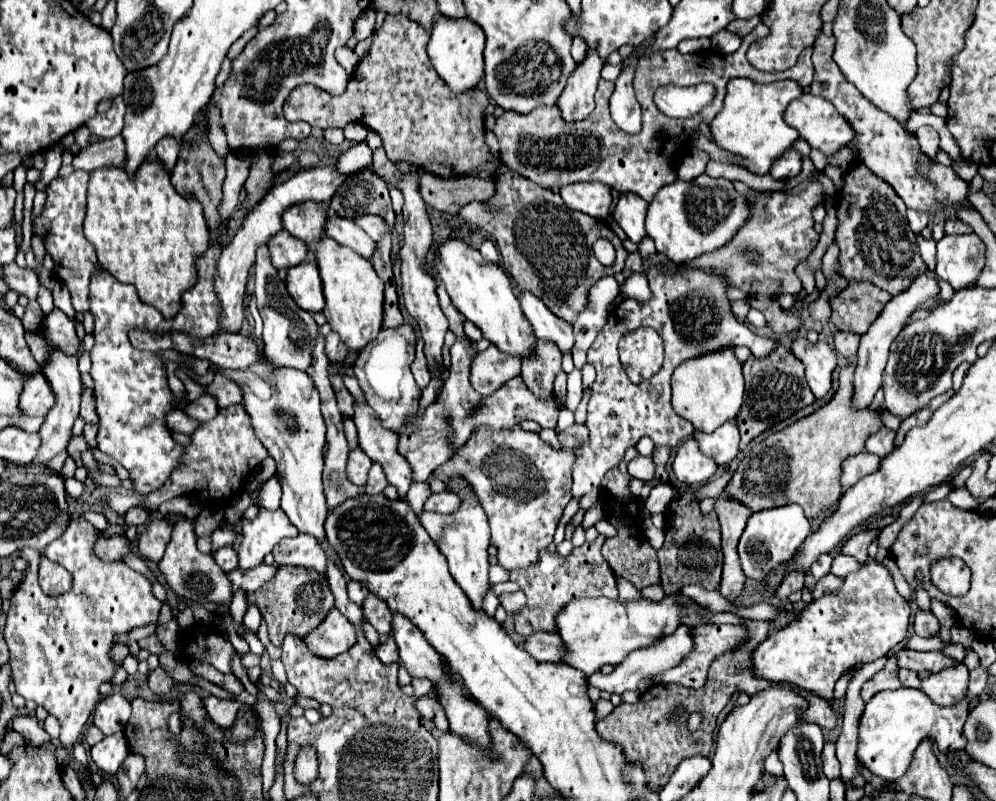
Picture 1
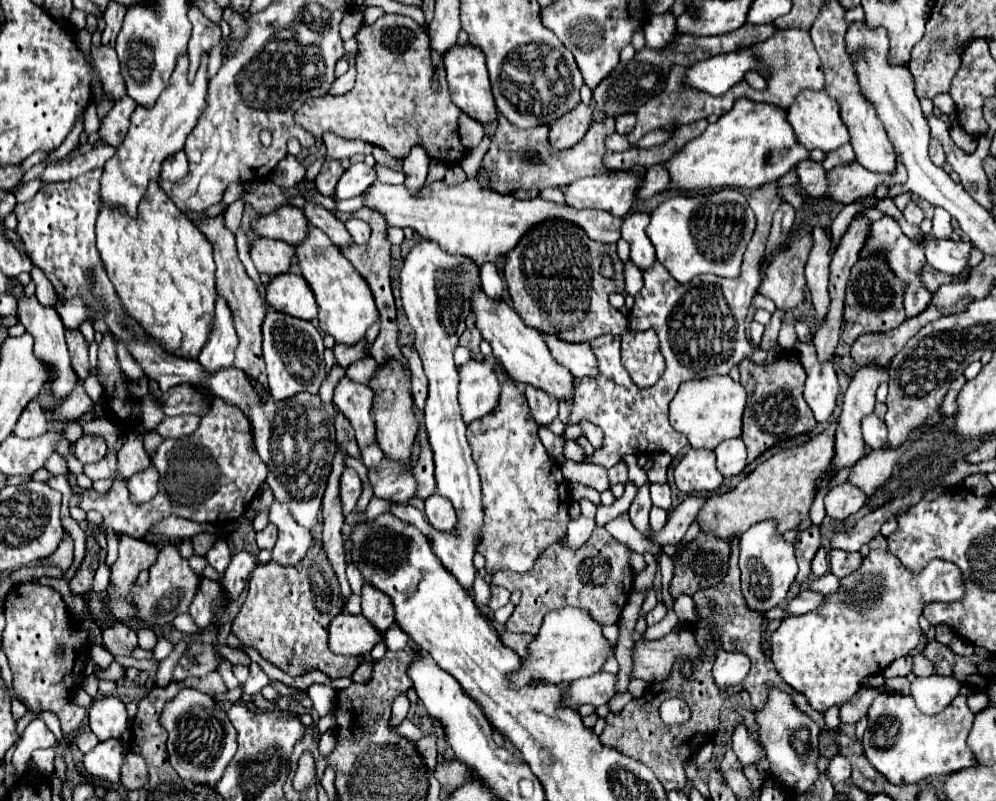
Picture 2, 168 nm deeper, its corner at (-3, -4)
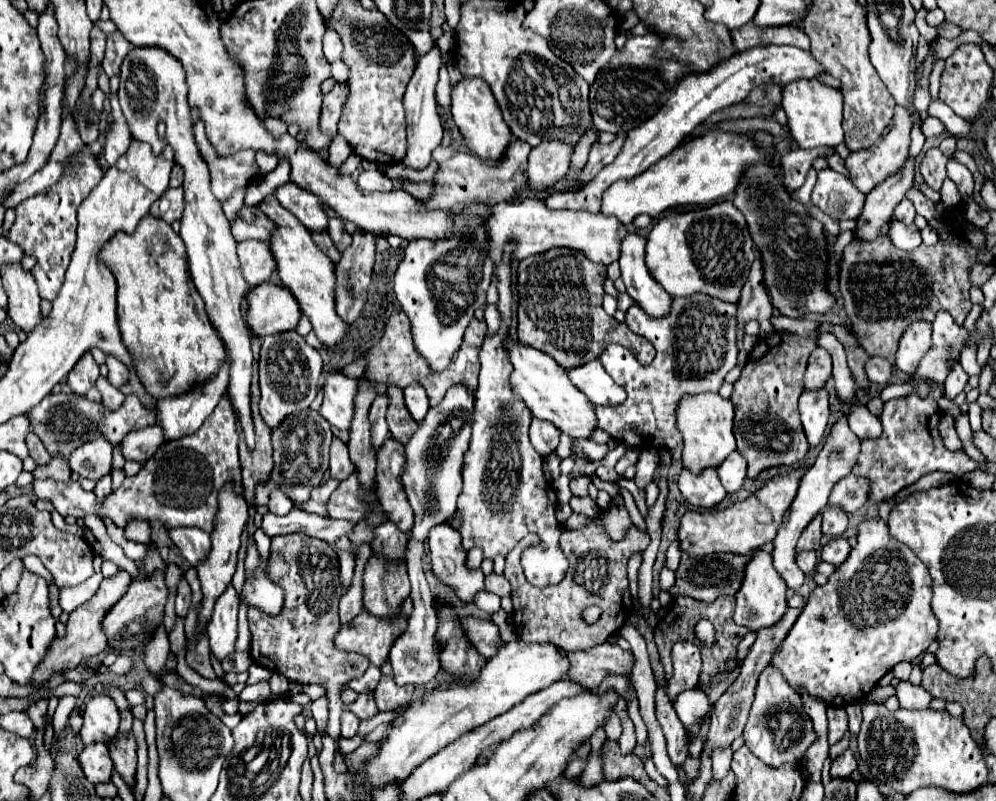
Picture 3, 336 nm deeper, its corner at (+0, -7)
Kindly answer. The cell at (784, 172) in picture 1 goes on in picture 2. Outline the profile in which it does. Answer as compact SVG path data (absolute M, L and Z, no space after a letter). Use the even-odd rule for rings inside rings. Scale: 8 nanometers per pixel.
M802 160L796 164L796 174L800 180L800 186L812 196L812 198L824 198L826 196L826 172L820 162Z

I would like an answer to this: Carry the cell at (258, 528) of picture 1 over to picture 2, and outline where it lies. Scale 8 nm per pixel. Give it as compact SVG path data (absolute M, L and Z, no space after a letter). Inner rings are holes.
M242 550L242 552L232 556L230 568L222 576L222 584L226 584L226 594L230 596L230 600L236 600L240 596L240 592L246 586L246 580L250 578L250 574L256 566L258 566L258 556L256 554L250 554L250 552Z

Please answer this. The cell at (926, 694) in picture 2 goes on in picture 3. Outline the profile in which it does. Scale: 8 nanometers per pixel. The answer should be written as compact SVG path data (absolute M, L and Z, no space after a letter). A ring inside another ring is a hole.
M901 681L895 687L895 695L899 699L899 707L903 709L929 709L929 701L933 699L931 695L927 695L927 691L915 685L911 685L909 681Z

